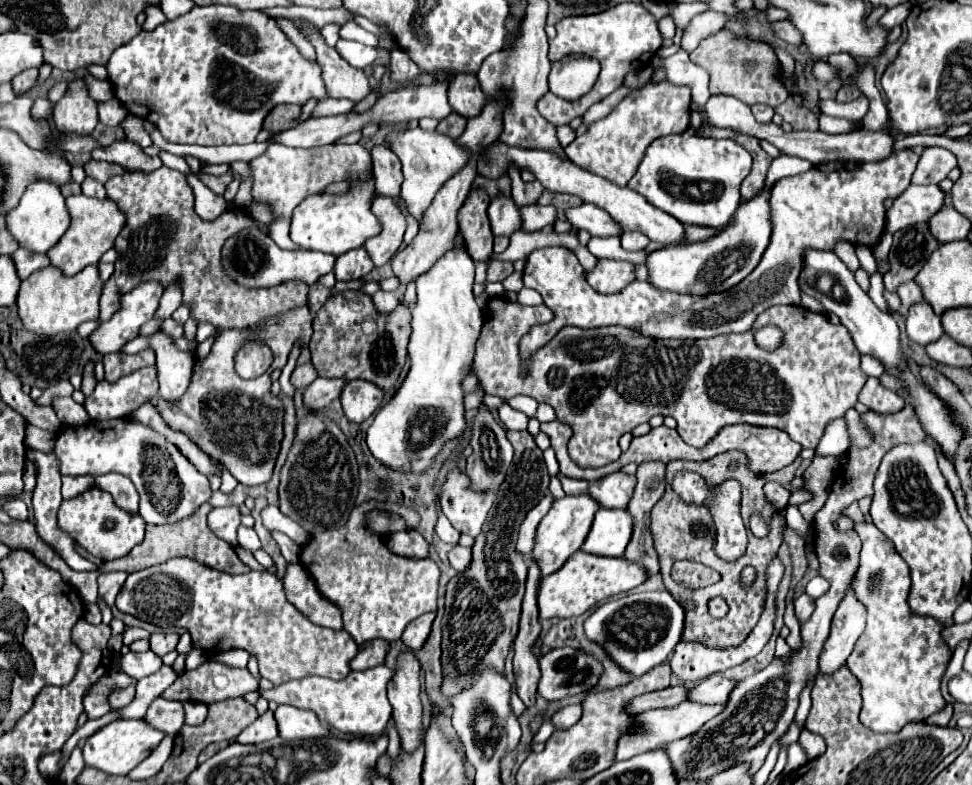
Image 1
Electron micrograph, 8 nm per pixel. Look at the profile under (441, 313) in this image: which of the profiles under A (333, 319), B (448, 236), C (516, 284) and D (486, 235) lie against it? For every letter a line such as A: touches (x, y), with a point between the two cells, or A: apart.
A: touches (411, 331)
B: touches (436, 262)
C: apart
D: touches (467, 252)

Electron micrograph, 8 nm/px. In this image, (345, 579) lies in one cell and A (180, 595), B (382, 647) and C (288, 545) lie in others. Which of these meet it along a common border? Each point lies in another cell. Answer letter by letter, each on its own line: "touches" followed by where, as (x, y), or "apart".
A: touches (351, 637)
B: touches (375, 639)
C: touches (298, 555)

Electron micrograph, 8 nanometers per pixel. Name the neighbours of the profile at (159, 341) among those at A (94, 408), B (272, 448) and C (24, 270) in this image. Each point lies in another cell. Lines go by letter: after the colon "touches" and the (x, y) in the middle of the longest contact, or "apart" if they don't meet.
A: touches (156, 378)
B: touches (186, 388)
C: apart

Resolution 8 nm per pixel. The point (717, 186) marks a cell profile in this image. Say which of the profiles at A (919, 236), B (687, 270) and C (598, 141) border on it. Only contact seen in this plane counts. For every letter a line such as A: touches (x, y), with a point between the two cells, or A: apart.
A: apart
B: touches (734, 213)
C: touches (648, 148)

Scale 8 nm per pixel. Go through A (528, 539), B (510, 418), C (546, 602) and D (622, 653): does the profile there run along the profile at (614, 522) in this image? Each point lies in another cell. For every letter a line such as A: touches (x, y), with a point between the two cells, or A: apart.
A: apart
B: apart
C: touches (600, 555)
D: apart

